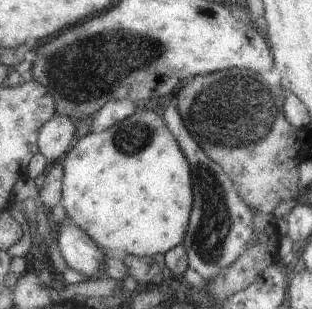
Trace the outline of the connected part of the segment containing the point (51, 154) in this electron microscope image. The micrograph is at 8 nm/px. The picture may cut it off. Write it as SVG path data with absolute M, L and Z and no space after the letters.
M54 114L37 133L38 152L49 162L60 161L68 152L69 143L75 134L75 126L72 120Z

